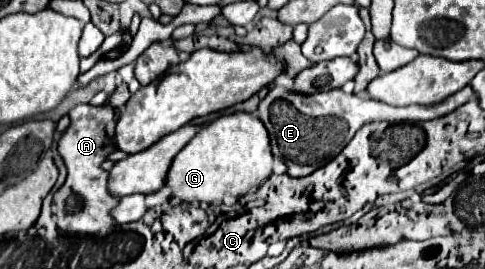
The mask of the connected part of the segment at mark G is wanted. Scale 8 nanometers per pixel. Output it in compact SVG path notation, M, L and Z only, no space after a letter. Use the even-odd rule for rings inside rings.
M250 113L222 115L202 127L200 133L180 149L168 169L166 187L170 187L172 199L180 203L198 201L206 207L210 203L222 203L226 195L242 197L256 191L264 179L270 177L272 161L268 131L258 117Z

